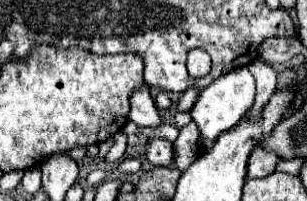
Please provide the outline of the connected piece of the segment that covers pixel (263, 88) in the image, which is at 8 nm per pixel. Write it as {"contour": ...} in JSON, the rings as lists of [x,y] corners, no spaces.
{"contour":[[[254,61],[254,63],[248,65],[248,69],[256,79],[256,99],[254,99],[254,105],[250,107],[250,111],[244,117],[256,119],[256,117],[262,117],[262,109],[270,101],[278,81],[276,81],[276,71],[264,61]]]}

